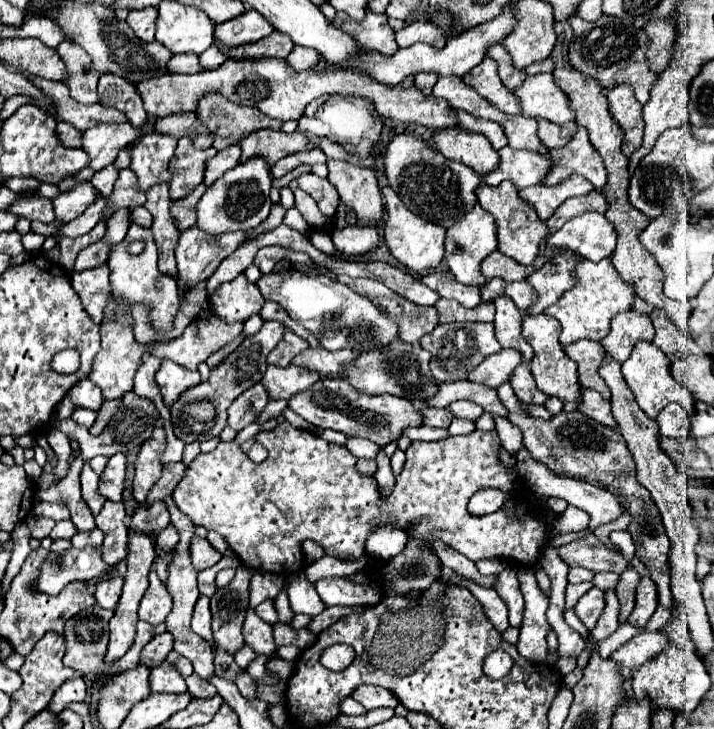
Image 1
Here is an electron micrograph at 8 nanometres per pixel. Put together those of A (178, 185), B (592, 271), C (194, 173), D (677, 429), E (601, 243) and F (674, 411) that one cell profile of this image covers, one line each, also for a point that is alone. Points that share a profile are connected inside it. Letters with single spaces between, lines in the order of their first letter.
A C
B
D F
E

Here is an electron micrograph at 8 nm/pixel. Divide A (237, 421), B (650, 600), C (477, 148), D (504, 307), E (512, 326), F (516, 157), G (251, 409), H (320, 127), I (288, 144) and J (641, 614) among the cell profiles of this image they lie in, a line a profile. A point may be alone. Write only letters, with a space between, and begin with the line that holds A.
A G
B J
C
D E
F
H
I

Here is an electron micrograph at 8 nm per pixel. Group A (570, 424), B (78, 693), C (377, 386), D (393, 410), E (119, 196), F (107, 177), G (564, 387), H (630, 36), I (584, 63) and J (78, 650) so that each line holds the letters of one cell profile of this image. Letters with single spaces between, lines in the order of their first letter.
A
B
C
D
E
F
G
H I
J

